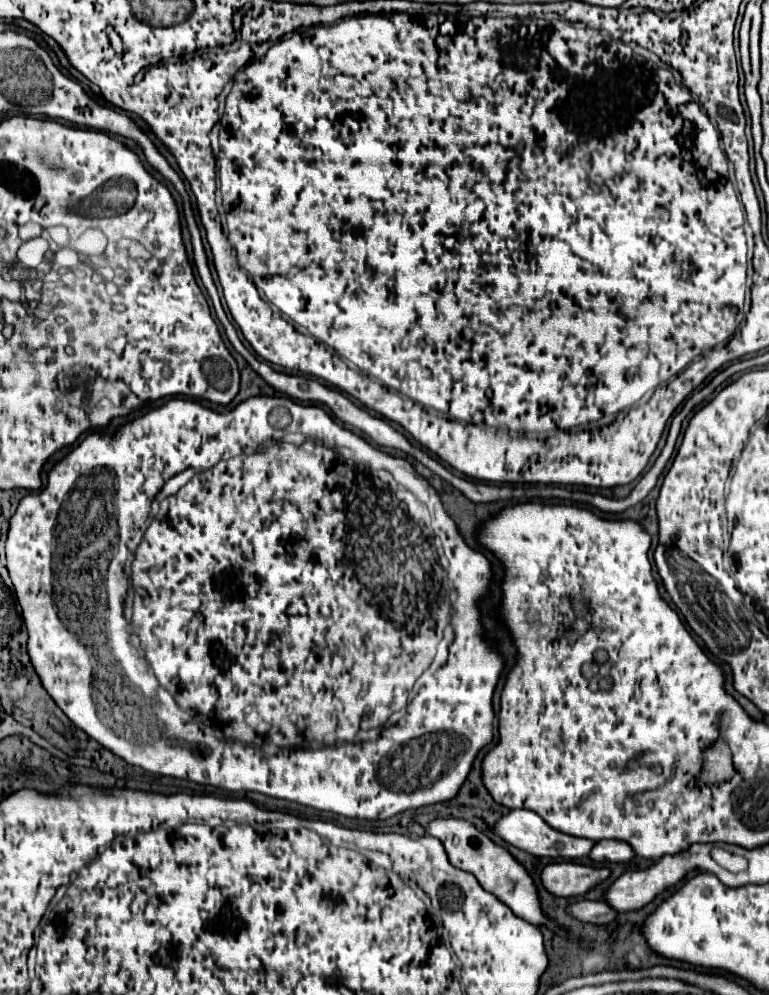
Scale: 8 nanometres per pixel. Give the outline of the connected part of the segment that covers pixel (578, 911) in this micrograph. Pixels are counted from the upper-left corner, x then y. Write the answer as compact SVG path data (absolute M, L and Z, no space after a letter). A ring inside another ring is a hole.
M580 900L574 902L568 912L582 920L582 922L594 922L594 924L610 924L612 920L616 920L618 912L612 910L612 906L604 900Z

